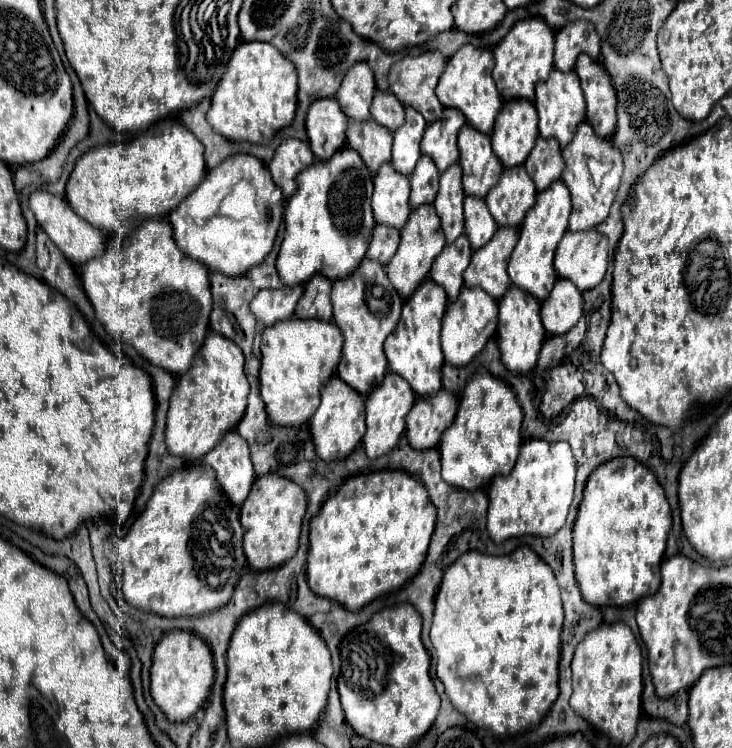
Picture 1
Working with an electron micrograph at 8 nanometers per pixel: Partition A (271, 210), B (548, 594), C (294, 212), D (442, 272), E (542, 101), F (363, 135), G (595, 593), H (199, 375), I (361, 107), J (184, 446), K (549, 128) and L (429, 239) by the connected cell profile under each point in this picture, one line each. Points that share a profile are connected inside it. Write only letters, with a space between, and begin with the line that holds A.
A
B
C
D
E K
F
G
H J
I
L

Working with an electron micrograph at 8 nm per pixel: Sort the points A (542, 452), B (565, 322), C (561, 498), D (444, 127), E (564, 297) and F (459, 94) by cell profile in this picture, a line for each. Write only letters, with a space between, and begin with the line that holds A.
A C
B E
D
F

